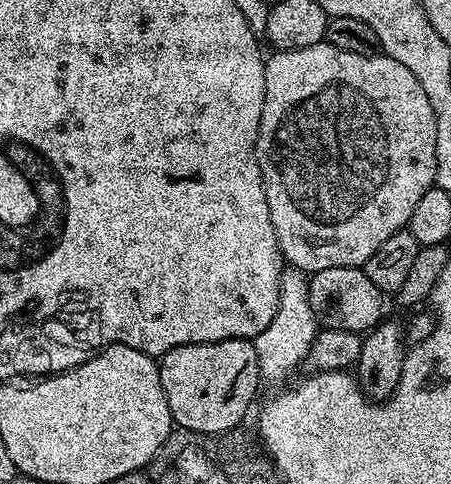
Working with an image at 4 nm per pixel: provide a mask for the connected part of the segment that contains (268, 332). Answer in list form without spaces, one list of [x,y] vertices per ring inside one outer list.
[[[295,269],[285,270],[280,276],[280,296],[278,297],[278,313],[274,313],[274,321],[262,329],[255,337],[258,365],[261,376],[268,379],[284,379],[296,366],[308,358],[308,350],[316,341],[318,324],[314,317],[314,309],[310,309],[308,300],[309,276]]]

